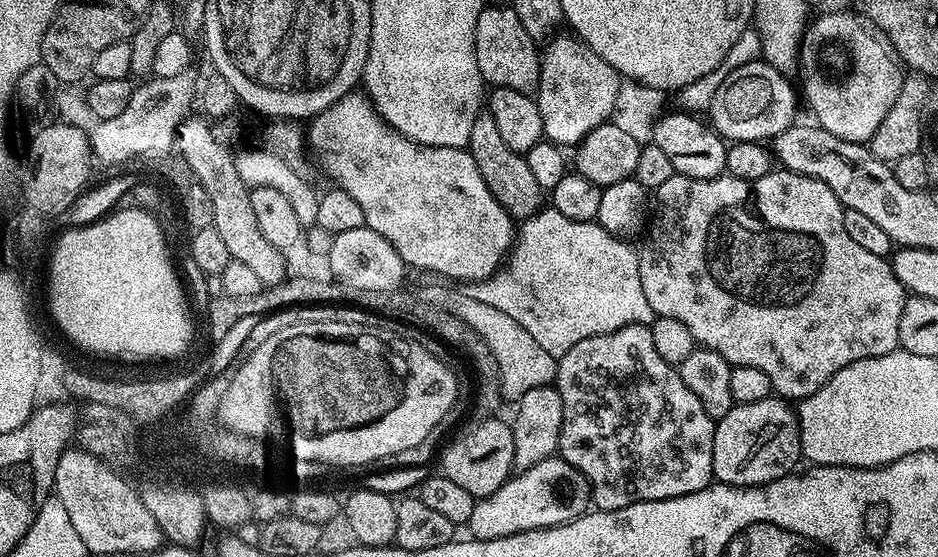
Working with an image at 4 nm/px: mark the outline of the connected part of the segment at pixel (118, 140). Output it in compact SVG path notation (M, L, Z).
M191 75L175 76L174 78L147 79L141 86L133 87L130 102L126 102L128 111L124 115L117 114L115 118L106 118L93 123L90 133L95 137L97 155L101 160L124 160L125 156L136 155L142 151L163 151L172 139L172 127L180 113L194 104L192 98Z

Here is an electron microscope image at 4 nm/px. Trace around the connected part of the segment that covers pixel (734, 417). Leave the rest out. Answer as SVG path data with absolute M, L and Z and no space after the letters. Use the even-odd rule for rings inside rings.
M769 398L762 402L750 402L749 404L733 403L732 409L720 420L716 421L716 429L714 430L714 462L712 463L712 475L719 483L733 484L736 488L756 488L759 484L769 484L783 476L791 476L797 471L798 465L801 463L802 453L800 451L800 425L798 423L798 416L795 411L792 412L787 408L789 405L780 398Z

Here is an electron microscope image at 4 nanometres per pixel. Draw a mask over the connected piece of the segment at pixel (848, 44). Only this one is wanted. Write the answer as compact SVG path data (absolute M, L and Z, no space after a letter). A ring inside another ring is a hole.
M824 12L809 23L800 39L798 77L804 83L803 99L808 99L808 108L816 115L815 123L846 142L864 144L890 114L905 73L900 72L889 45L875 31L867 32L865 21L857 16Z

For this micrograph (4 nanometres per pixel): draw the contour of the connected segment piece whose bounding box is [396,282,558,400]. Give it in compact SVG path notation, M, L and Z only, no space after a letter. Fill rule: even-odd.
M444 282L436 283L440 284L408 284L401 286L397 288L396 296L412 296L412 300L420 300L420 304L428 304L428 308L436 308L436 312L449 311L450 314L455 314L462 319L462 322L466 322L468 326L474 327L474 330L478 331L480 337L490 348L491 354L498 361L499 378L502 382L505 399L518 400L526 391L537 389L538 386L542 385L551 385L555 381L557 359L547 354L546 350L542 349L542 346L522 326L519 326L514 318L510 317L510 314L505 314L502 310L487 305L486 302L475 301L474 298L467 297L463 290L453 285Z

